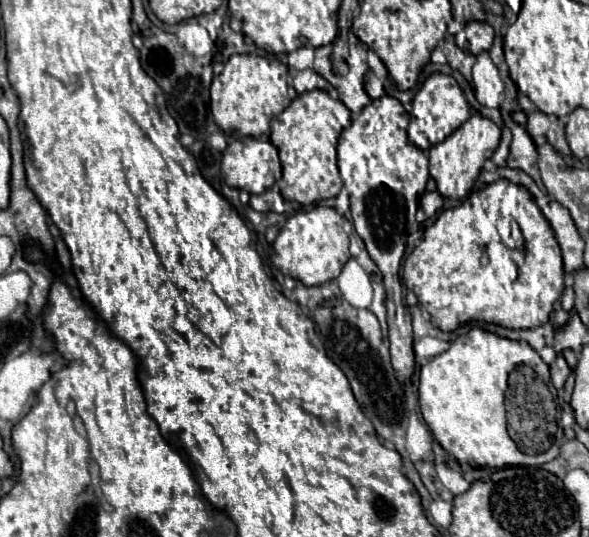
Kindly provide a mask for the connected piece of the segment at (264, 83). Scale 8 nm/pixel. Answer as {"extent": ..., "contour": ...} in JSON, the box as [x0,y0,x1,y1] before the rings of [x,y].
{"extent":[210,55,289,137],"contour":[[[231,55],[225,69],[213,77],[210,86],[210,112],[215,123],[229,135],[261,137],[269,131],[269,123],[289,105],[287,67],[273,55]]]}

